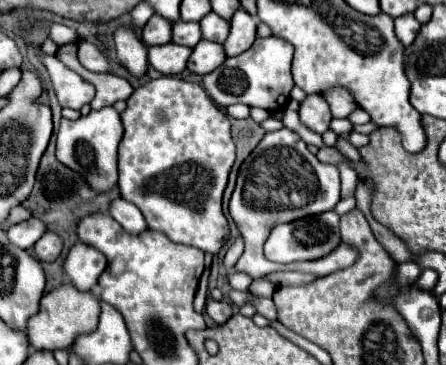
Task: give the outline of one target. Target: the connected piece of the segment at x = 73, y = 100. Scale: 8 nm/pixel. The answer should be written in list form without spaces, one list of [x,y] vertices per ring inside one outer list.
[[[38,45],[36,49],[40,61],[44,63],[44,67],[48,69],[50,81],[54,85],[56,91],[56,99],[60,103],[60,107],[70,107],[70,109],[80,109],[82,105],[90,103],[96,89],[92,83],[84,81],[76,71],[72,71],[70,67],[66,67],[56,55],[48,55],[42,51],[42,47]]]

